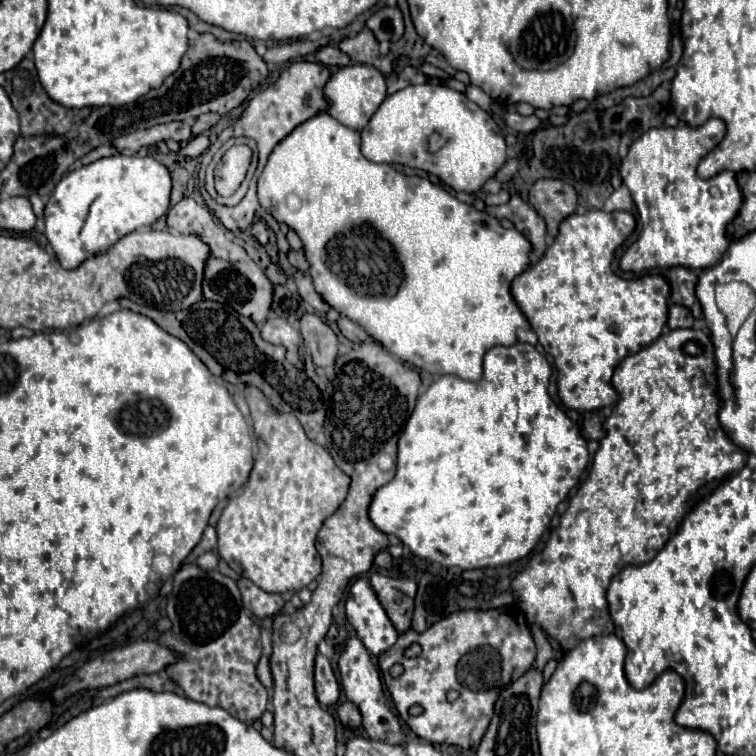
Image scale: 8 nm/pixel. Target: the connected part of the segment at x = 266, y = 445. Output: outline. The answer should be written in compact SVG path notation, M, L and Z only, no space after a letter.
M248 386L244 398L250 408L250 416L254 422L254 434L258 442L258 454L254 462L254 470L250 474L248 484L240 496L228 500L218 526L218 554L228 562L228 566L244 578L250 578L264 592L298 592L316 580L320 574L320 556L316 552L316 534L322 522L332 516L342 500L346 498L350 476L346 476L332 460L332 456L314 440L304 434L302 424L296 416L278 412L266 396L254 386Z

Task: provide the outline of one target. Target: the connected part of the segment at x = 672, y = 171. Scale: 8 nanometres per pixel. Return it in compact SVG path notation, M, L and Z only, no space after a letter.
M710 118L706 124L698 128L690 128L686 124L678 124L676 128L652 128L630 146L626 158L622 160L620 176L628 186L632 200L638 208L642 230L638 240L622 254L620 258L622 270L640 272L648 268L672 268L672 266L704 270L722 260L728 248L726 226L730 224L730 220L734 220L734 216L742 206L742 190L738 188L734 172L720 172L710 180L702 180L696 174L696 166L702 160L702 156L706 156L714 146L718 146L718 142L724 138L724 132L726 124L718 118Z

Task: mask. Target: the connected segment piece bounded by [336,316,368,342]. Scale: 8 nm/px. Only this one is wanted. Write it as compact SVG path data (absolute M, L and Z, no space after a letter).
M340 316L336 324L338 324L342 336L348 338L348 340L352 340L352 342L364 342L364 340L368 338L368 334L366 334L356 322L352 322L352 320L346 318L346 316Z

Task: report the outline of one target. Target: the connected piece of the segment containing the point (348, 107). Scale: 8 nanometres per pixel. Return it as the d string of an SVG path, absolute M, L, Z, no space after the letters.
M350 64L330 76L330 80L324 84L324 96L328 100L326 112L344 126L360 132L386 98L386 80L374 66Z

